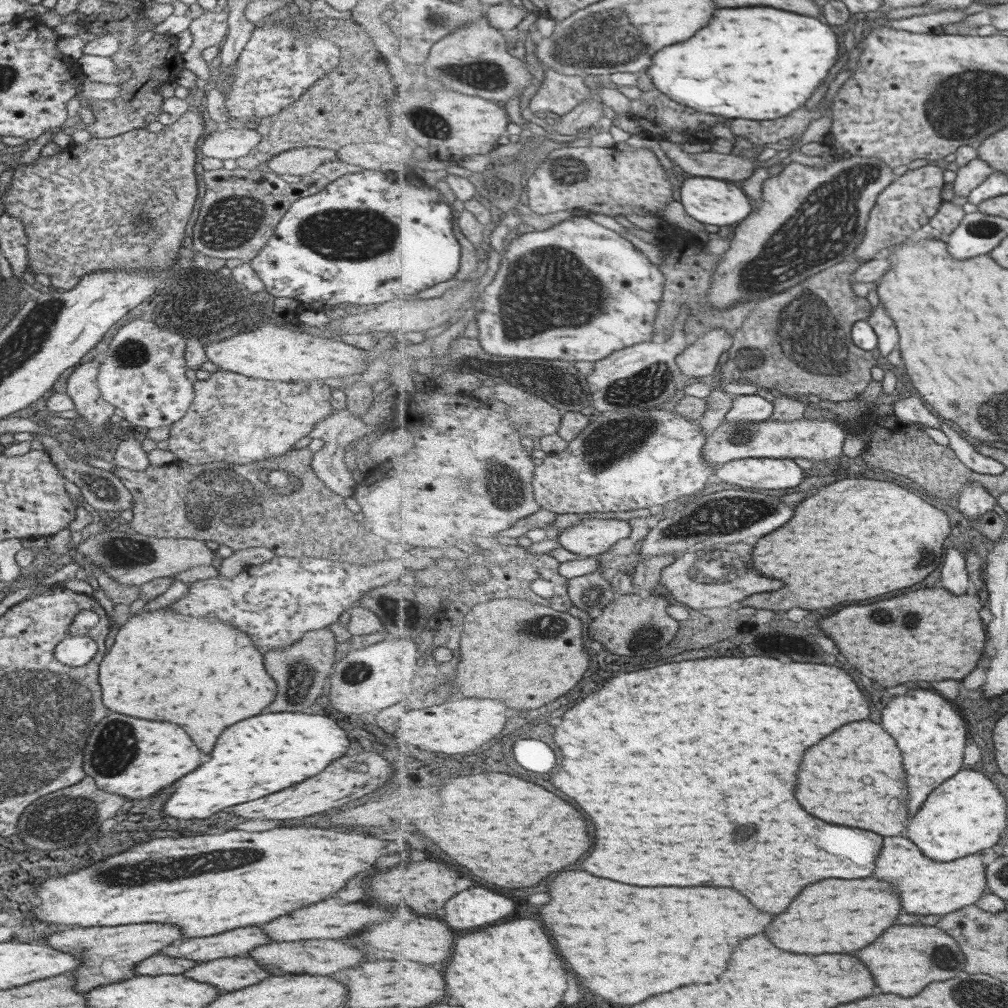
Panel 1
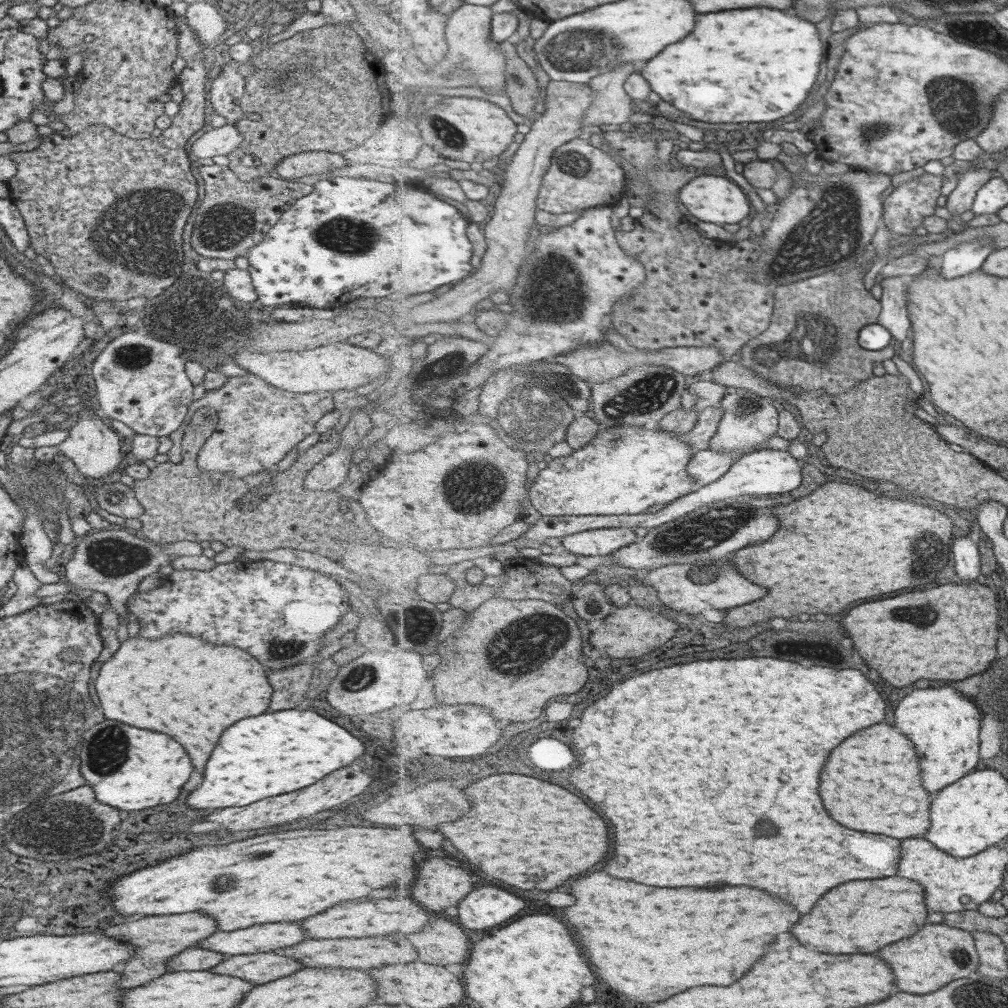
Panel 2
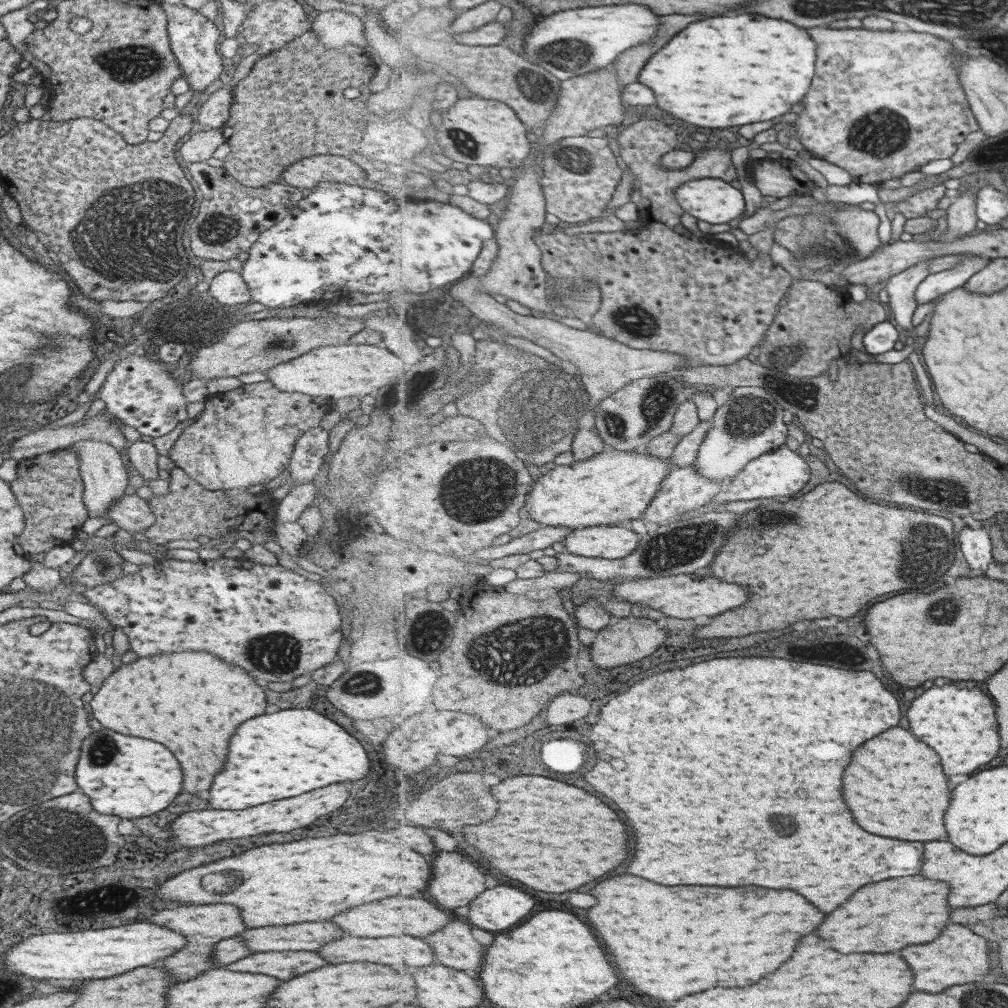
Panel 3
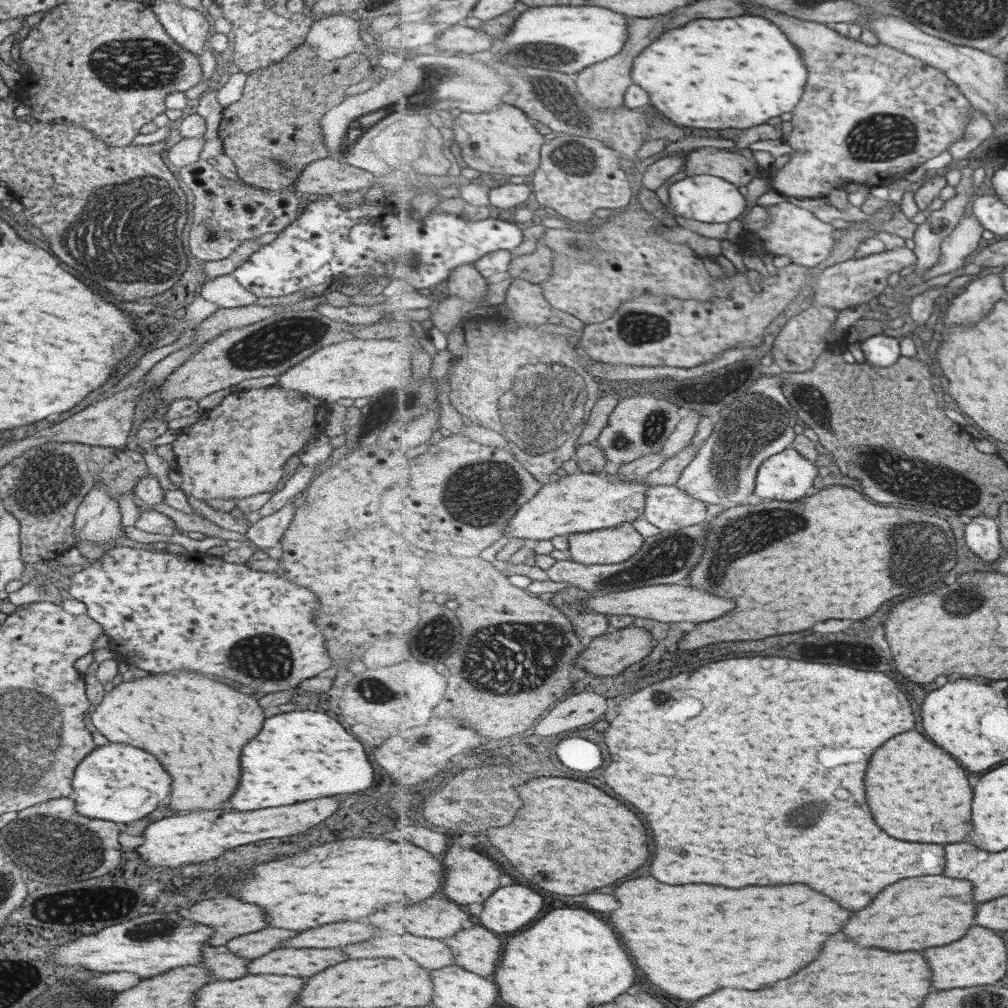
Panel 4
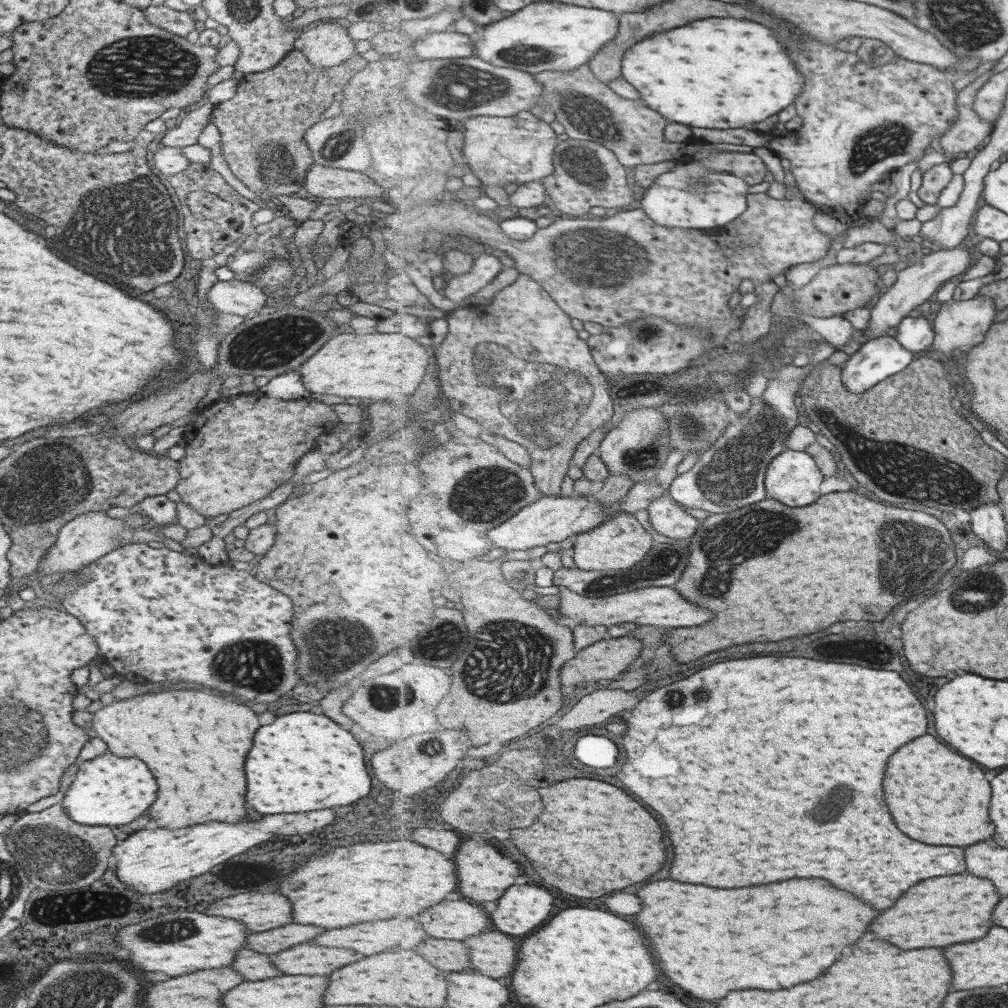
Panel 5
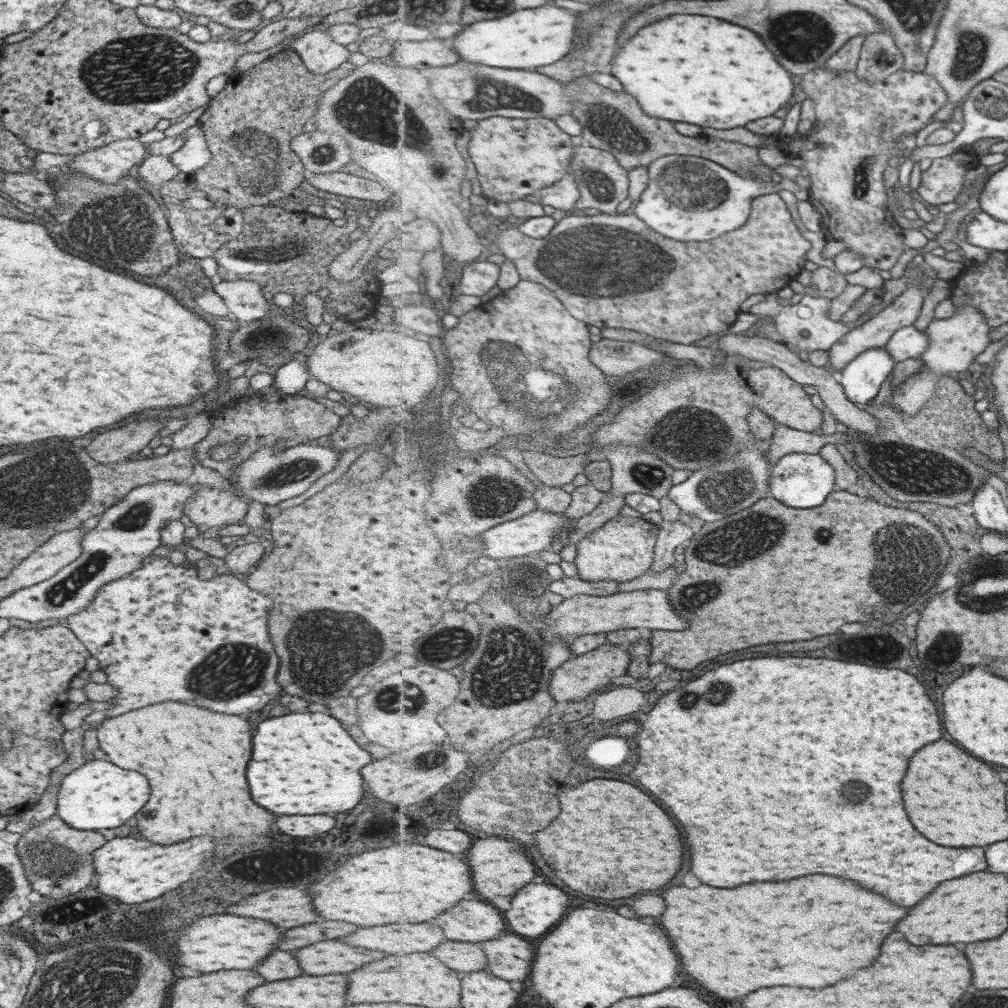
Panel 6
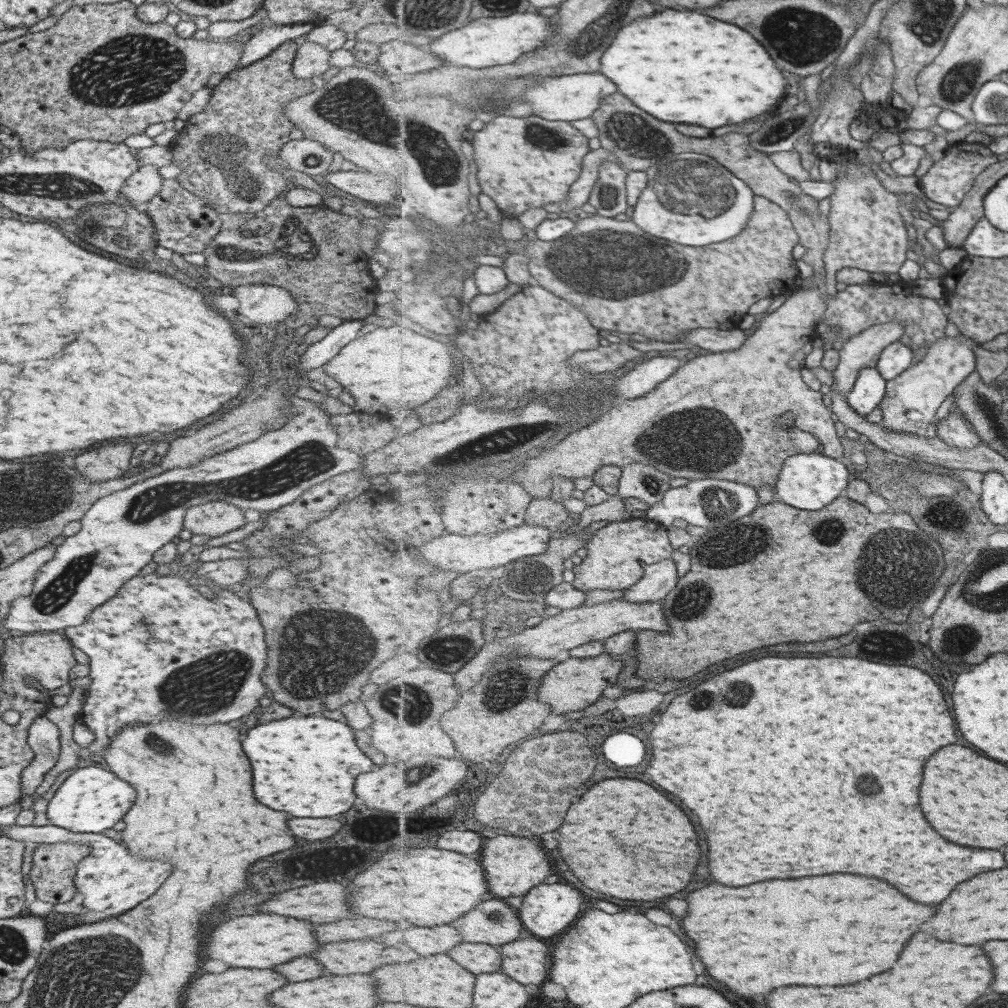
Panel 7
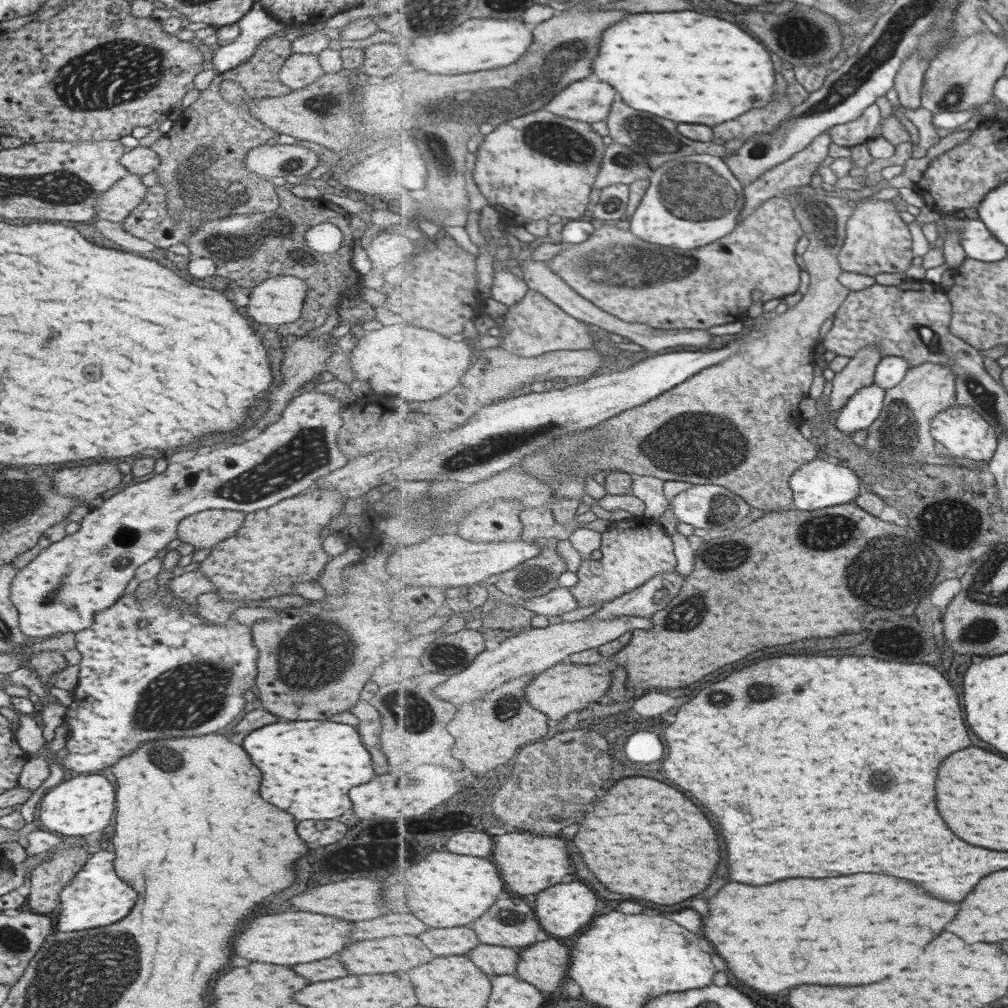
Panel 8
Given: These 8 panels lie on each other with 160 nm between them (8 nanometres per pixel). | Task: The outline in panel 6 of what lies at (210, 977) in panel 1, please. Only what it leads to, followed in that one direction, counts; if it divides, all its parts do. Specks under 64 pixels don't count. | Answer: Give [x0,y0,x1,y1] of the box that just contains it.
[295,940,379,976]

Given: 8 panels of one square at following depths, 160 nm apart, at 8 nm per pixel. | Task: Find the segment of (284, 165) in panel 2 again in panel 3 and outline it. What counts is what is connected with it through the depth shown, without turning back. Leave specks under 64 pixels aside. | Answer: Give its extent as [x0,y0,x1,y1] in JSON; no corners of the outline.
[281,155,366,192]

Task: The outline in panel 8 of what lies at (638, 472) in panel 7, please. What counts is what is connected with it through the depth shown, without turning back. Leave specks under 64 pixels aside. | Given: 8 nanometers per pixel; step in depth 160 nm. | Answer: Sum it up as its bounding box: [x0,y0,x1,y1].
[631,476,669,521]

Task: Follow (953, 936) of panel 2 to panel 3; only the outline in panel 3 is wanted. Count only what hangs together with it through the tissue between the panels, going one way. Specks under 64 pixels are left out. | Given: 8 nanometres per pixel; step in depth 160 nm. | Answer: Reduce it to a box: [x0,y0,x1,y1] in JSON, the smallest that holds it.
[901,924,991,994]

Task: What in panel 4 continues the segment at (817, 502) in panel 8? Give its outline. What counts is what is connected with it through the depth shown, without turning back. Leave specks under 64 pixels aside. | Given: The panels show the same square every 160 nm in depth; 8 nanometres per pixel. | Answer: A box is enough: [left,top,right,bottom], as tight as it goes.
[755,448,819,502]

